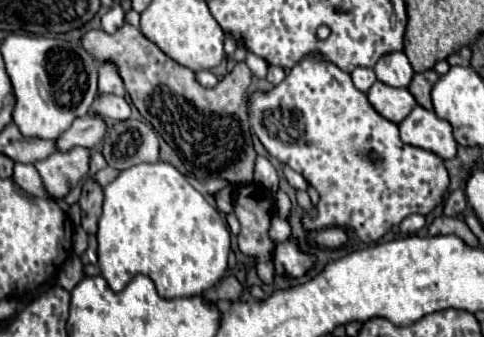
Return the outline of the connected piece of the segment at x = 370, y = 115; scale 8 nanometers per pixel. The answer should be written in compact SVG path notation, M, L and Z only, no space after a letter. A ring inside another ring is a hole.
M307 54L291 68L279 86L271 92L255 92L253 98L247 98L247 102L251 128L267 152L279 162L291 166L295 172L303 174L303 178L319 192L319 214L315 218L317 230L339 226L351 232L359 242L371 244L393 226L401 224L403 218L417 212L427 216L443 202L449 186L443 160L433 152L403 144L397 124L383 118L369 104L367 96L353 86L351 76L339 70L333 62L323 60L321 54Z

